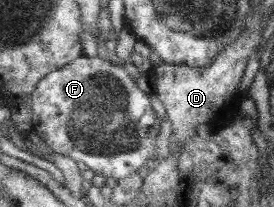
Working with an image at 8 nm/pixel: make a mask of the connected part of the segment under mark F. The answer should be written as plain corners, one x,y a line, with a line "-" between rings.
83,55
79,59
72,61
68,66
52,71
49,75
46,75
37,84
36,90
32,93
30,103
33,109
31,117
33,128
40,139
48,145
53,152
68,155
75,159
75,161
82,161
93,172
105,178
110,177
111,179
118,180
131,177
131,175
135,175
136,172
144,173
150,164
158,158
157,141
159,141
159,137
161,137
161,118
159,118
159,115
153,110
153,107
157,105
151,104
149,94
144,93
137,87
137,83
135,83
133,78
127,74
127,71
125,71
121,65
117,66
117,64
109,62
109,60
103,60
99,57

